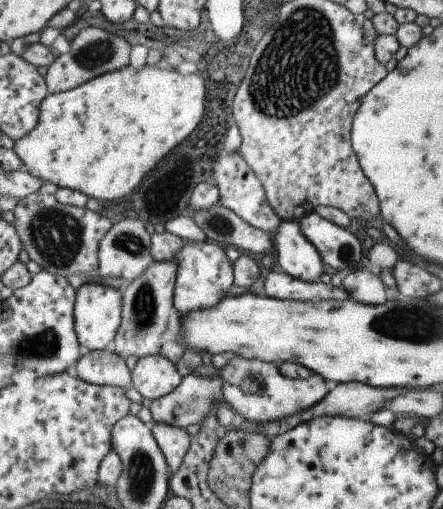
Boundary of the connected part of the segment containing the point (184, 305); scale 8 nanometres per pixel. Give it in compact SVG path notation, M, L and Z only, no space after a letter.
M209 240L185 241L186 244L172 256L178 264L173 296L173 306L178 319L186 318L196 310L210 310L218 306L218 302L224 302L224 298L235 290L233 264L230 263L222 245Z

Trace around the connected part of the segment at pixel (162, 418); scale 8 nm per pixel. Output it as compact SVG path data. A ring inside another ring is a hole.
M219 374L216 376L194 376L188 375L186 377L182 377L182 383L172 390L166 396L162 396L162 398L158 398L157 400L152 400L150 408L148 408L152 414L152 423L156 424L166 424L166 426L176 426L176 428L188 428L193 424L200 423L208 414L210 414L210 410L212 410L212 404L214 404L214 400L218 398L218 396L222 395L222 378Z

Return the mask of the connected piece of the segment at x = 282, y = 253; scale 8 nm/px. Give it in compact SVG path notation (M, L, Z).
M282 220L278 232L272 234L274 249L278 251L276 267L302 282L316 282L324 274L325 266L318 252L300 232L298 220Z

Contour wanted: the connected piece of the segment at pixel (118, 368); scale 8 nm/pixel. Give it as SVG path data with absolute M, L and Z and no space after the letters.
M109 350L83 351L71 371L84 382L122 389L131 387L131 372L124 358Z

